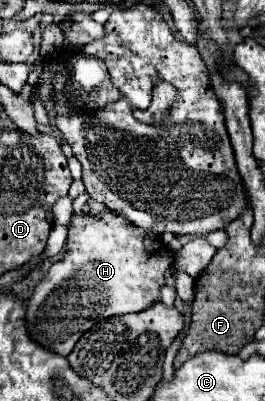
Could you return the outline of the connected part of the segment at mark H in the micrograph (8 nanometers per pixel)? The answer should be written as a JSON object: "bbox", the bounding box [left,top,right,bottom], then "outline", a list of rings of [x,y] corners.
{"bbox":[26,212,172,356],"outline":[[[100,212],[98,216],[74,214],[68,222],[68,240],[64,256],[50,266],[46,276],[36,284],[26,310],[26,328],[30,338],[38,344],[54,350],[60,356],[68,356],[80,336],[90,330],[98,320],[106,320],[116,314],[140,312],[160,302],[160,288],[166,284],[166,272],[172,266],[172,254],[158,238],[150,238],[150,232],[136,228],[124,216],[116,212]]]}

